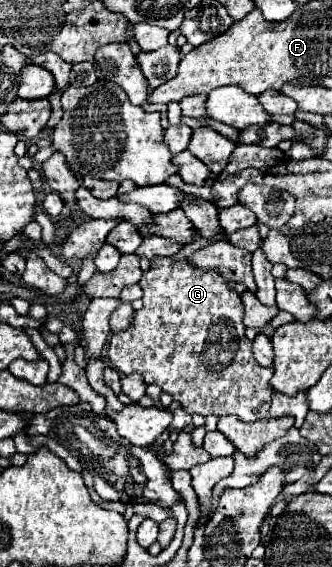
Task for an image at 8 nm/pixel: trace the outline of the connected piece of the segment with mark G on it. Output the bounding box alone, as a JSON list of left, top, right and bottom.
[108,258,274,422]

